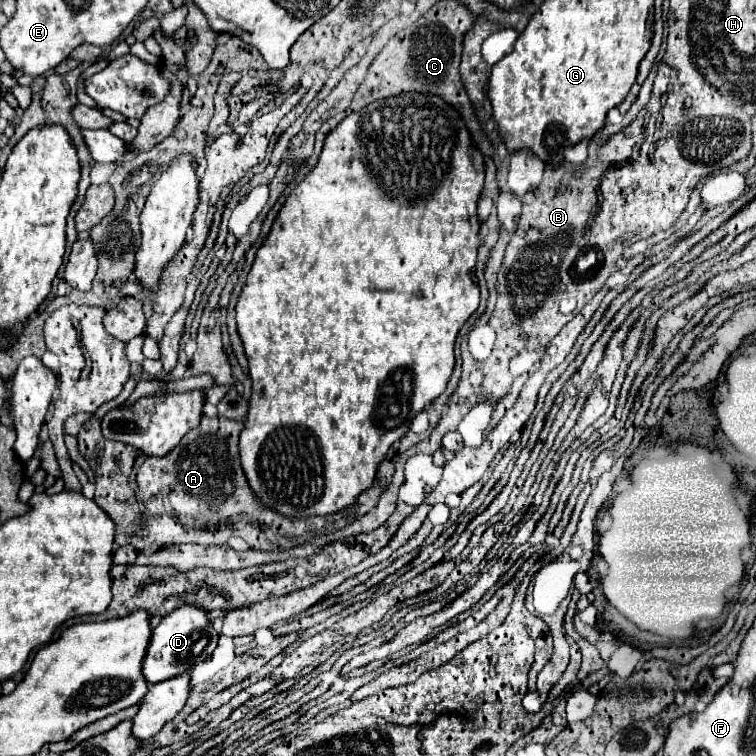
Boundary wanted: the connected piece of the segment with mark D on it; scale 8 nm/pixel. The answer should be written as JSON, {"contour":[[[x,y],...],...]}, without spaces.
{"contour":[[[180,605],[168,617],[164,617],[158,627],[152,631],[150,645],[146,649],[146,661],[142,661],[142,675],[150,685],[166,681],[170,677],[178,677],[198,663],[206,661],[212,651],[216,649],[218,633],[214,631],[212,623],[206,619],[206,611],[196,605]]]}

